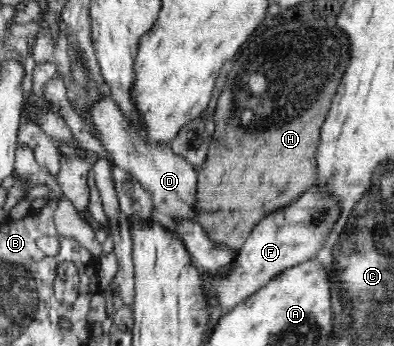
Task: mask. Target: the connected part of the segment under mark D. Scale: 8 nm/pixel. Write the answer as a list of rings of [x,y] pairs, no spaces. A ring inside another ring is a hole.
[[[101,96],[100,102],[96,103],[89,112],[91,121],[95,123],[95,129],[99,133],[99,141],[101,145],[109,151],[114,164],[123,170],[129,171],[142,185],[147,192],[153,197],[155,205],[154,222],[165,226],[167,229],[173,229],[175,221],[178,218],[189,218],[196,221],[194,215],[194,202],[196,201],[196,186],[198,181],[197,169],[187,162],[187,159],[172,151],[169,142],[165,144],[154,145],[150,143],[143,135],[139,135],[136,128],[129,123],[129,119],[125,118],[123,111],[110,98]]]

